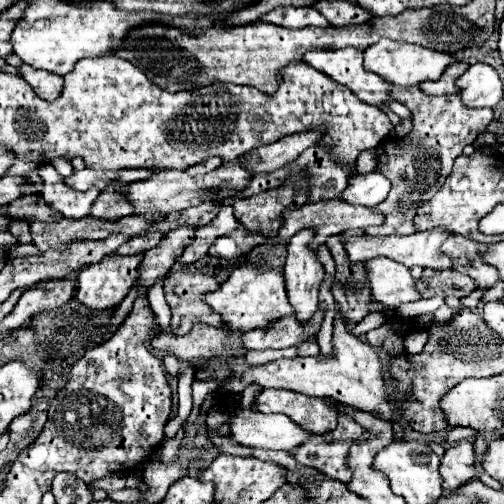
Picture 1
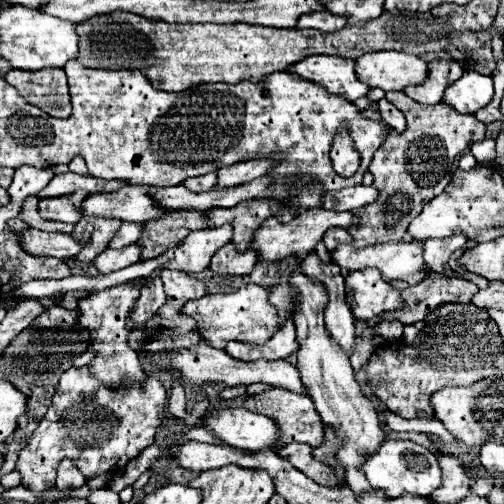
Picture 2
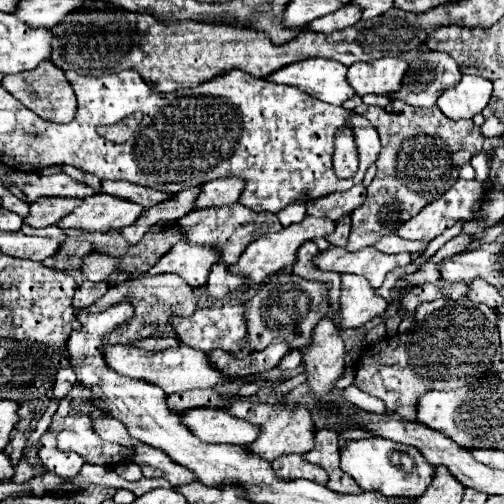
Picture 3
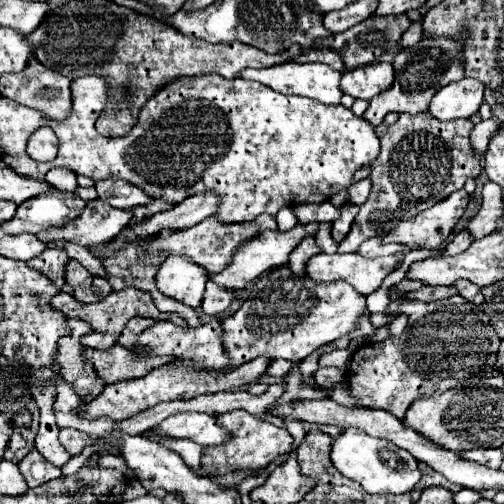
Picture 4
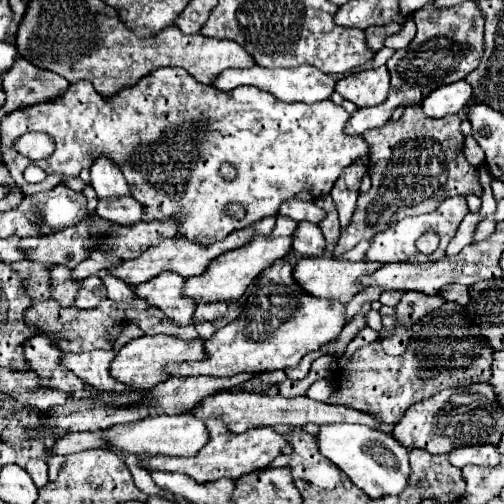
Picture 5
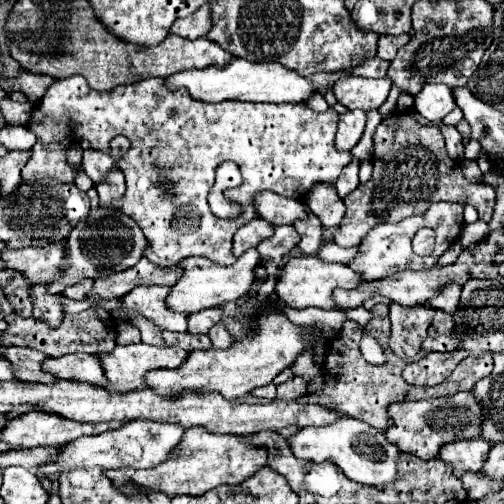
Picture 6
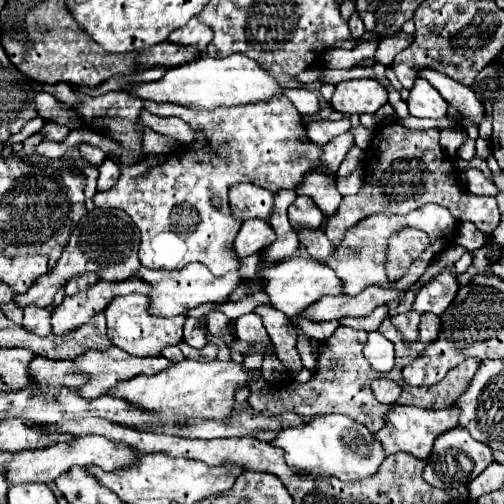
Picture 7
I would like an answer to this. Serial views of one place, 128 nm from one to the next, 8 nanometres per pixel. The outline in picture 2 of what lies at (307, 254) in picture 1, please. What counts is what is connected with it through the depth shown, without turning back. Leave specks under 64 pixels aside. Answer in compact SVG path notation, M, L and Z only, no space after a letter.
M294 266L294 272L290 276L290 282L300 292L300 306L294 316L296 324L296 336L298 336L298 370L302 376L302 382L306 386L306 394L312 398L316 412L320 414L322 422L336 428L336 436L342 440L342 446L336 450L336 458L346 468L346 482L348 488L354 492L364 492L374 488L368 484L366 476L358 470L358 464L366 460L368 454L372 454L382 442L384 442L384 428L380 422L380 414L376 412L374 404L360 392L358 382L354 380L354 372L350 366L350 358L344 354L344 350L332 340L332 336L326 330L324 324L324 308L328 304L328 294L320 284L308 280L298 268Z

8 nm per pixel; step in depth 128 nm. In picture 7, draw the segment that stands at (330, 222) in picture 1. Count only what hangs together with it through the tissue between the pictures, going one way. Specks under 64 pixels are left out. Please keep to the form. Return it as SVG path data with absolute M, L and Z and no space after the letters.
M196 262L184 266L182 270L140 268L134 276L152 286L152 290L148 292L148 298L150 298L148 312L154 316L164 316L164 318L184 314L192 308L198 308L200 304L206 304L206 302L226 300L242 284L242 278L238 272L228 272L224 276L216 278L216 276L212 276L212 272L208 272L208 268L204 268L204 264L196 264Z

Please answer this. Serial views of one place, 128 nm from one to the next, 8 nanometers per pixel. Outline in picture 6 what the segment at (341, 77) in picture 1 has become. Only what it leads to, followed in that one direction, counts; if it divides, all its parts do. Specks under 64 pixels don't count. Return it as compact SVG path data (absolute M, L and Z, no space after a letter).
M232 58L226 66L206 66L200 70L184 70L166 78L168 90L186 90L198 102L224 102L224 100L240 100L240 102L270 102L270 104L296 104L306 100L316 92L314 84L298 72L288 72L288 68L272 62L248 62L244 58Z

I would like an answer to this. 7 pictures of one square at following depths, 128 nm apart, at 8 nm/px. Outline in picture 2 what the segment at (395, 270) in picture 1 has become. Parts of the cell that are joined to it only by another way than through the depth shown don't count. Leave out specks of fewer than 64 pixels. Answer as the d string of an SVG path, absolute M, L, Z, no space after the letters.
M376 268L364 272L348 272L346 296L356 320L370 320L382 312L400 308L400 292L386 282Z

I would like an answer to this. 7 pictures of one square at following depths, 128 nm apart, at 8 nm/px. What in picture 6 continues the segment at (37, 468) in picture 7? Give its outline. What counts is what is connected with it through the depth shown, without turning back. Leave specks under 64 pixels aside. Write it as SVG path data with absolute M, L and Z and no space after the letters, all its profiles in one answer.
M128 422L118 430L108 430L98 436L82 436L72 444L66 444L58 450L56 458L50 460L40 468L42 476L54 476L70 468L86 468L86 466L100 466L100 468L152 468L162 464L170 458L172 450L184 436L184 428L178 424L150 424L150 422Z

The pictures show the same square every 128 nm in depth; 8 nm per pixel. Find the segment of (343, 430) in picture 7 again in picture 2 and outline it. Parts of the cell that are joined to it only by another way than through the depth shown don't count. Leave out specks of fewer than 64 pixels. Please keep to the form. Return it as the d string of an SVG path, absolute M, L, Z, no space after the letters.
M384 440L384 444L380 444L380 448L372 456L368 456L364 464L360 464L360 470L364 472L372 488L378 488L392 498L406 492L430 496L440 486L438 456L432 454L428 448L408 440Z

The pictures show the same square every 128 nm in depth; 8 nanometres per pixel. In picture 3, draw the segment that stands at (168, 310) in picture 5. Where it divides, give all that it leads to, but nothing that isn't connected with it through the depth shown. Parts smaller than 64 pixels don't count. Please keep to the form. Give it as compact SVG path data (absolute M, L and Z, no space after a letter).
M180 240L176 246L172 246L170 252L166 252L158 260L154 268L148 270L148 276L170 272L184 278L188 286L200 288L200 286L206 286L208 272L216 262L218 262L218 256L210 248L196 248Z

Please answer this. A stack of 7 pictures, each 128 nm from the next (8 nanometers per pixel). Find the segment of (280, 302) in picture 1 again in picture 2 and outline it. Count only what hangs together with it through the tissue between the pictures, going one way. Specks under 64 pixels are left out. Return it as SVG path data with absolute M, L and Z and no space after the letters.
M246 284L238 292L232 294L210 294L200 300L192 300L182 306L186 316L196 320L196 330L212 348L224 348L230 340L248 342L248 344L264 344L276 332L278 314L276 308L268 304L268 288Z

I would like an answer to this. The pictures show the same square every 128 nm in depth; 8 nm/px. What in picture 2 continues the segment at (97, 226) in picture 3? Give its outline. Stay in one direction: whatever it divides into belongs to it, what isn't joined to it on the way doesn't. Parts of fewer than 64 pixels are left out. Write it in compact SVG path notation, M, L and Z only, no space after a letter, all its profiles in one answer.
M126 184L116 192L94 192L88 194L84 204L80 206L82 216L94 218L118 218L122 222L148 222L164 216L156 208L154 200L148 196L148 186L132 186Z

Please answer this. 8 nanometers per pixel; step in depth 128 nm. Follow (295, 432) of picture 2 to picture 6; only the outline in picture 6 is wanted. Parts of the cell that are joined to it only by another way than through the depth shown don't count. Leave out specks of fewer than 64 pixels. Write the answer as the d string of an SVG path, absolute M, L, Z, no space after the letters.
M188 428L184 432L182 442L176 446L176 452L170 460L160 466L148 470L106 470L104 474L110 482L126 496L134 496L134 492L162 492L168 498L186 494L186 496L202 496L222 484L240 484L256 470L264 466L264 448L252 448L248 438L242 436L220 436L204 432L204 428Z

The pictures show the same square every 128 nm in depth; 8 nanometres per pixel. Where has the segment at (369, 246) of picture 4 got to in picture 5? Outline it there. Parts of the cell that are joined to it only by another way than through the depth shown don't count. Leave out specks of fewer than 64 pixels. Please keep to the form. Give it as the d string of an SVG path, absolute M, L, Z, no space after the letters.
M364 240L364 242L356 244L356 246L352 248L352 250L348 250L346 254L342 254L342 256L338 256L338 258L340 258L340 260L352 260L352 262L358 262L358 260L364 260L364 254L366 254L368 246L370 246L370 242L368 242L368 240Z

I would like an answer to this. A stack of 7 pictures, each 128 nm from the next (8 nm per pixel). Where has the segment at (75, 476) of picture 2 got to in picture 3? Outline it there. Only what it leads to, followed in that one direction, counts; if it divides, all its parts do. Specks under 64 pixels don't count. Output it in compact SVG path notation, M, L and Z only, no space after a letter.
M52 432L42 434L42 438L38 442L38 456L48 472L54 472L64 480L74 478L84 464L84 458L80 454L58 450L56 436Z

